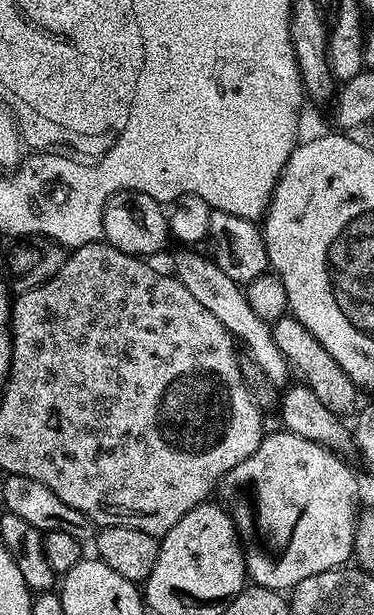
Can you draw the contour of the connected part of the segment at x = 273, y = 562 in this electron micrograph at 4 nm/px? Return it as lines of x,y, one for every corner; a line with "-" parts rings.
279,429
279,434
267,433
260,448
248,456
220,483
221,501
238,530
238,537
246,556
246,572
249,581
256,586
279,592
293,591
300,580
316,576
320,572
336,570
354,558
354,537
358,527
358,478
345,462
341,453
326,446
306,440
304,436

